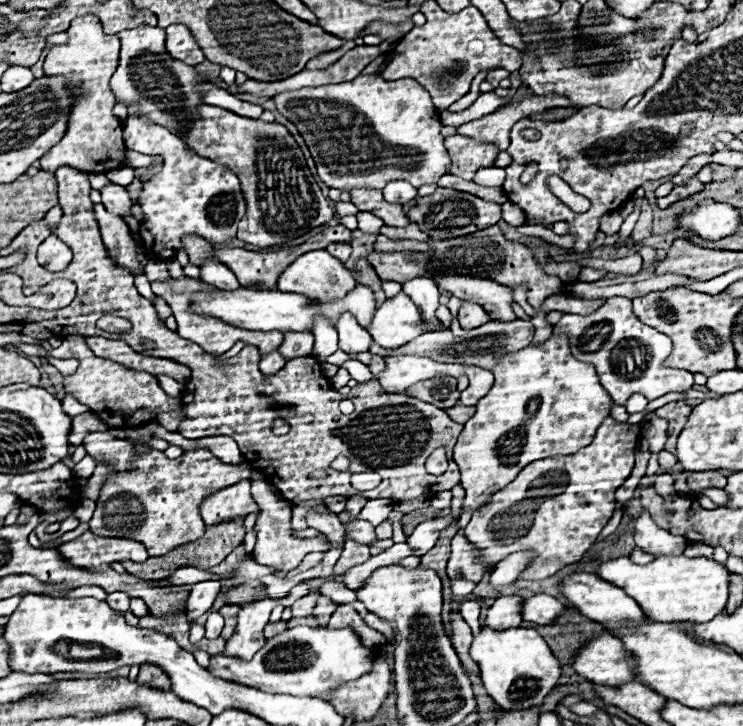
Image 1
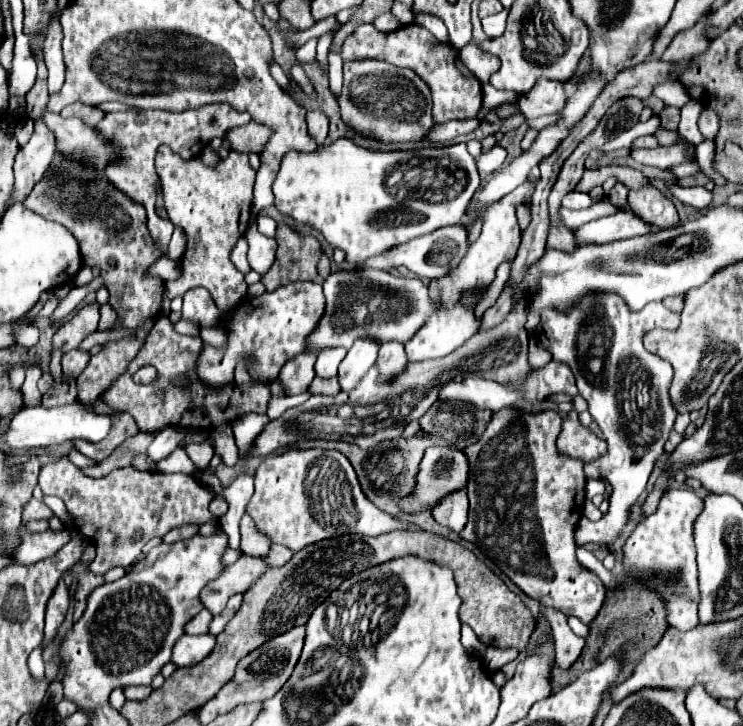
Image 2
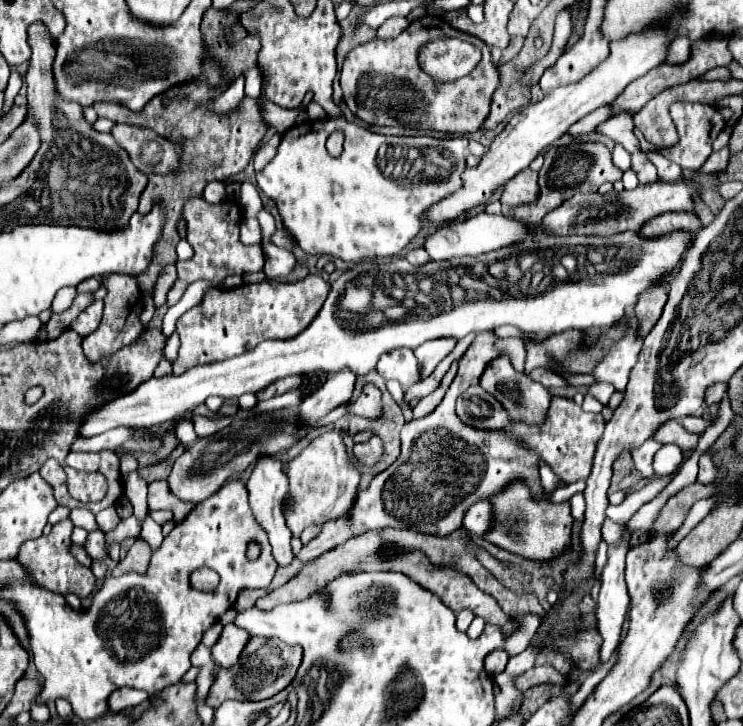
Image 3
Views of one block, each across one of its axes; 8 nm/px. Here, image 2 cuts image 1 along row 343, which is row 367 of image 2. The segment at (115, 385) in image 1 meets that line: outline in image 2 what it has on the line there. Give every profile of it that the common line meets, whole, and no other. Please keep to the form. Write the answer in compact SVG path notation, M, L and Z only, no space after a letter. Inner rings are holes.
M70 350L62 356L62 372L70 378L78 378L80 372L86 368L90 360L90 352L88 350Z

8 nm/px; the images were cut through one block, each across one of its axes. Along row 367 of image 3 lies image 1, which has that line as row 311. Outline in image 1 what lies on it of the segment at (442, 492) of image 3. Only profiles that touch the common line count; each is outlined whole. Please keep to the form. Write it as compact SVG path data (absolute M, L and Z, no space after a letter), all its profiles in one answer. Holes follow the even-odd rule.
M464 302L460 312L458 312L458 320L460 320L460 326L470 330L470 328L476 328L476 326L482 326L484 322L492 320L490 314L480 306L480 304L474 304L474 302Z

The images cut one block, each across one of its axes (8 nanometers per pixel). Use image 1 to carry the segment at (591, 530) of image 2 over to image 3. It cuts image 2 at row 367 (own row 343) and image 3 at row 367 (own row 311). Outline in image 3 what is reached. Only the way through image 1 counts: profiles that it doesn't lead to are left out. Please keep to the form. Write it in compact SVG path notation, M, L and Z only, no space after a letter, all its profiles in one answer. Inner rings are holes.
M624 318L624 322L630 324L630 332L626 338L622 338L618 344L612 346L612 350L604 356L604 360L598 362L594 368L594 378L598 382L610 382L616 390L624 390L628 384L628 374L632 366L636 364L638 352L642 348L642 342L636 338L636 318Z

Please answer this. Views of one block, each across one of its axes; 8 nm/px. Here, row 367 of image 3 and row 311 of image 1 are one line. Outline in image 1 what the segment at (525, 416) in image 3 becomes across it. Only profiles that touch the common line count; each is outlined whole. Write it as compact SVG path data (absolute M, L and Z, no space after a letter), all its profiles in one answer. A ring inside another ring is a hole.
M444 274L436 278L436 284L442 290L452 292L452 296L468 300L468 302L476 302L480 306L484 306L484 310L488 310L488 314L492 318L516 318L516 314L512 312L512 292L508 286L500 286L498 282L492 280L484 280L484 278L464 278L464 276L456 276L456 274Z

